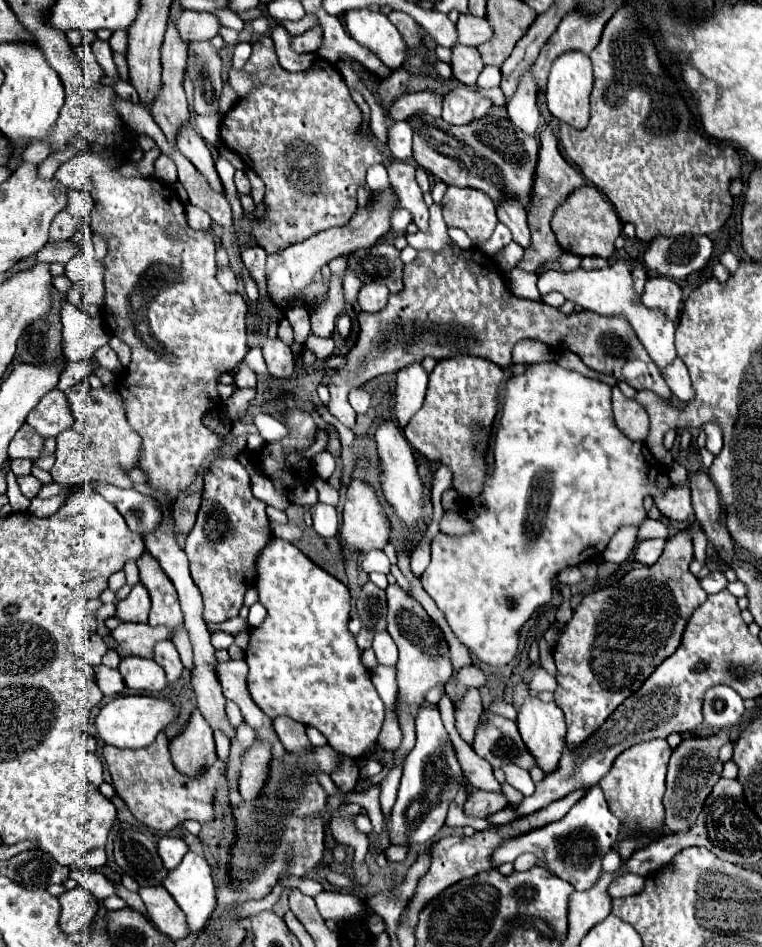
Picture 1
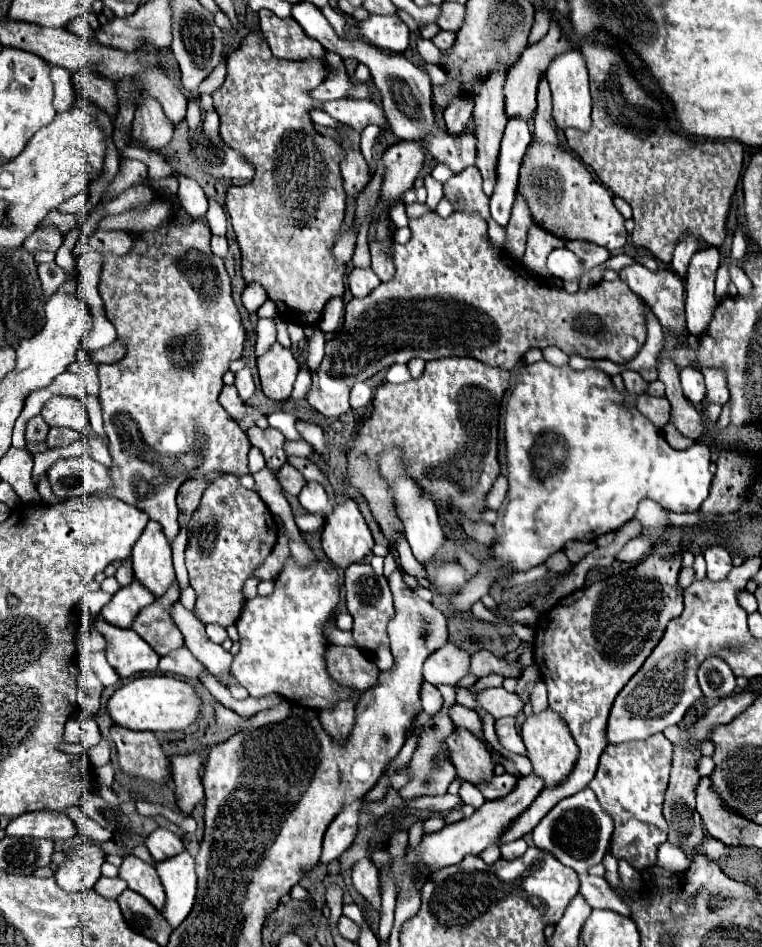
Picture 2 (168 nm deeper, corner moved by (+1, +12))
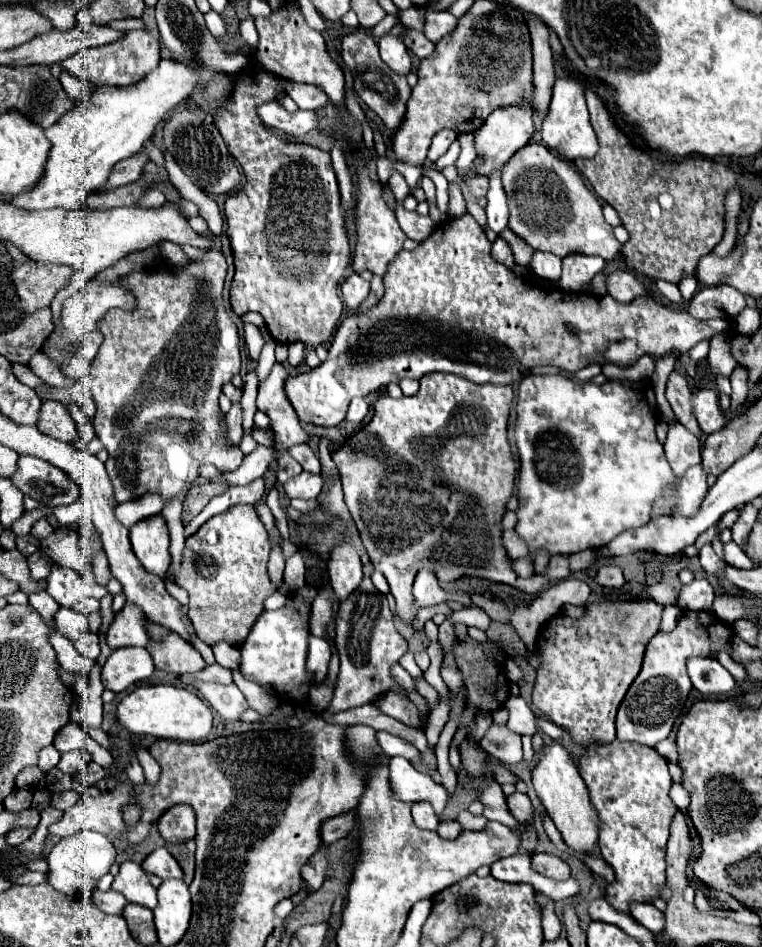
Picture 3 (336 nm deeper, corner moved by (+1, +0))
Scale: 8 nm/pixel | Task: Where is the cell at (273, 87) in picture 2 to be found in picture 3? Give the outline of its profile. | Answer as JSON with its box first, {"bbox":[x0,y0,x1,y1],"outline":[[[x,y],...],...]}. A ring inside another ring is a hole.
{"bbox":[216,64,350,346],"outline":[[[258,64],[242,70],[226,110],[218,112],[216,116],[216,126],[228,144],[230,154],[240,162],[246,176],[244,188],[226,200],[226,234],[230,238],[236,268],[230,286],[230,306],[236,314],[246,314],[250,310],[262,314],[266,328],[276,342],[302,342],[304,346],[318,346],[332,338],[338,318],[342,316],[338,288],[350,262],[350,248],[344,230],[340,190],[334,168],[330,166],[330,154],[314,146],[284,142],[268,132],[262,120],[258,120],[256,108],[260,104],[284,96],[282,82],[286,80],[270,74]]]}

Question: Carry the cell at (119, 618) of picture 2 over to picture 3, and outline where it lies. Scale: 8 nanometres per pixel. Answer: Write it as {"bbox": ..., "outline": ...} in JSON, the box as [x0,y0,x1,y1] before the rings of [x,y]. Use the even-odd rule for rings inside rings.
{"bbox":[106,604,150,648],"outline":[[[134,604],[124,606],[114,622],[108,628],[106,642],[108,646],[114,648],[126,648],[126,646],[148,646],[150,638],[142,626],[142,608],[136,608]]]}

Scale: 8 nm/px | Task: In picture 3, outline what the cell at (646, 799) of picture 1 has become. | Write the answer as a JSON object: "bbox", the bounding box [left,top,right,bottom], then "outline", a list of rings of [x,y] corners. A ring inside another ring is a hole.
{"bbox":[578,738,678,914],"outline":[[[616,738],[614,742],[586,748],[578,760],[578,772],[602,820],[600,852],[616,874],[614,882],[604,890],[604,900],[626,914],[630,914],[632,902],[652,904],[666,884],[666,842],[670,820],[678,810],[668,796],[672,784],[668,762],[650,746],[626,744]]]}

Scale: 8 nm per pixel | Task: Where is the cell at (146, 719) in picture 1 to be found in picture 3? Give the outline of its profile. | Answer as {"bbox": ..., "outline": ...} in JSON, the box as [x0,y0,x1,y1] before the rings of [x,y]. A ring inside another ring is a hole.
{"bbox":[116,684,212,742],"outline":[[[154,684],[140,686],[130,692],[116,710],[118,722],[136,736],[154,736],[166,740],[182,740],[196,742],[196,738],[206,738],[212,728],[212,710],[204,700],[200,700],[194,692],[172,686],[172,684]]]}

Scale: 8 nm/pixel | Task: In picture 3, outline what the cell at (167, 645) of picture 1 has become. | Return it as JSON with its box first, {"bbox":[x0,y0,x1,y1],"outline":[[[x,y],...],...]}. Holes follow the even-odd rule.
{"bbox":[196,682,248,720],"outline":[[[200,682],[196,686],[200,694],[206,698],[206,702],[226,720],[240,720],[242,712],[248,708],[248,702],[244,694],[238,690],[236,684],[214,684],[214,682]]]}

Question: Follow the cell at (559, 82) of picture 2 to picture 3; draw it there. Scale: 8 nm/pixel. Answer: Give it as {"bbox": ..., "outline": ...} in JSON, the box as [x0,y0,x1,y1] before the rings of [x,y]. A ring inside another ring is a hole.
{"bbox":[542,78,598,162],"outline":[[[558,78],[552,90],[550,110],[542,122],[544,146],[558,152],[562,158],[574,162],[576,158],[594,158],[598,152],[598,141],[590,122],[590,114],[584,100],[584,88],[574,78]]]}

